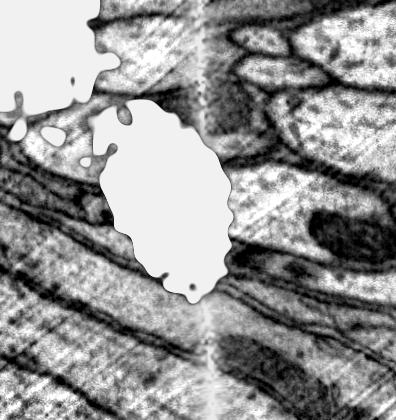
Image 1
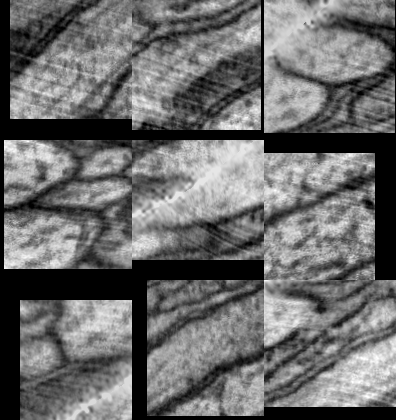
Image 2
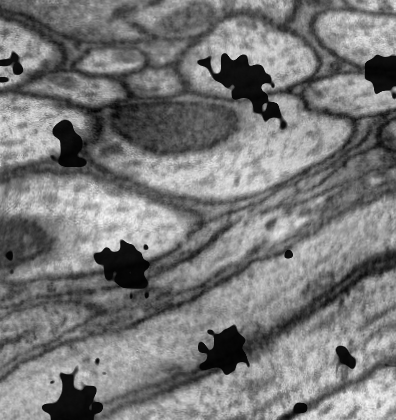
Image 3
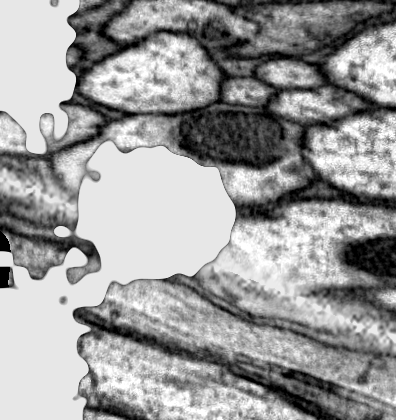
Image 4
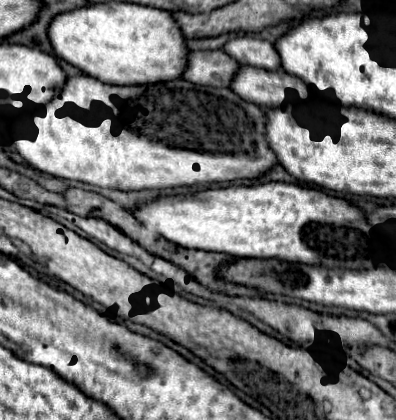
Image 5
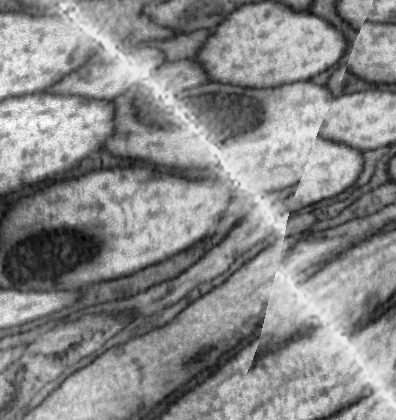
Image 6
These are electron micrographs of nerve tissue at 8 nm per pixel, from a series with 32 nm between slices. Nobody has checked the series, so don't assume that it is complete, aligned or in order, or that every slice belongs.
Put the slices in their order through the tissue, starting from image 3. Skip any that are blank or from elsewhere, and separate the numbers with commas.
3, 6, 4, 2, 1, 5

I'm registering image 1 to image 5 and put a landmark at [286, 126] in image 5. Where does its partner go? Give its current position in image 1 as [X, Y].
[283, 103]

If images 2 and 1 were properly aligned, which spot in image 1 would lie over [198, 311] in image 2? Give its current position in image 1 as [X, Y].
[38, 215]

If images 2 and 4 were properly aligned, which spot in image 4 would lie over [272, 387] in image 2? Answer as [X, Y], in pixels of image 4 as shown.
[267, 316]

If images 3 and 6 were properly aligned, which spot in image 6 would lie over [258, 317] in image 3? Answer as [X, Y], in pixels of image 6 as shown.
[276, 324]

